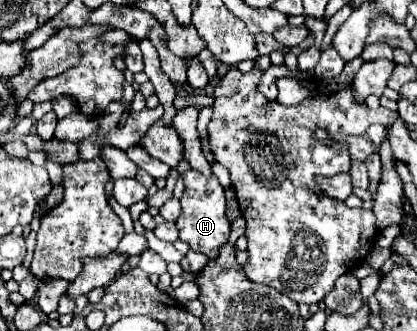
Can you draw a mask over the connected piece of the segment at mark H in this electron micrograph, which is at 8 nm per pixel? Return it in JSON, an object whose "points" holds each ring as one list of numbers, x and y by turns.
{"points":[[197,170,185,172,185,192,181,198,181,216,177,220,179,238,195,252,207,254,211,260,219,254,219,246,229,238,229,220,225,216,225,194,223,186,215,176,205,178]]}

